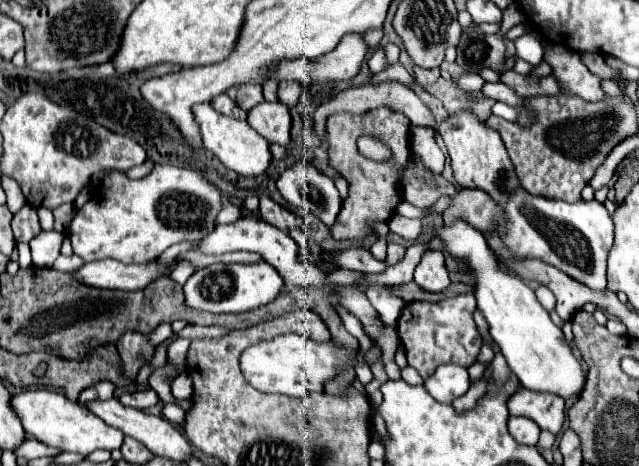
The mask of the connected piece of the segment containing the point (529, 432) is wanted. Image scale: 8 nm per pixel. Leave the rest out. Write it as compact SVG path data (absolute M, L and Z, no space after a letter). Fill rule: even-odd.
M510 417L508 421L508 429L512 433L512 437L522 443L522 445L536 445L538 443L538 435L540 435L540 429L536 423L532 423L530 419L524 419L524 417Z

